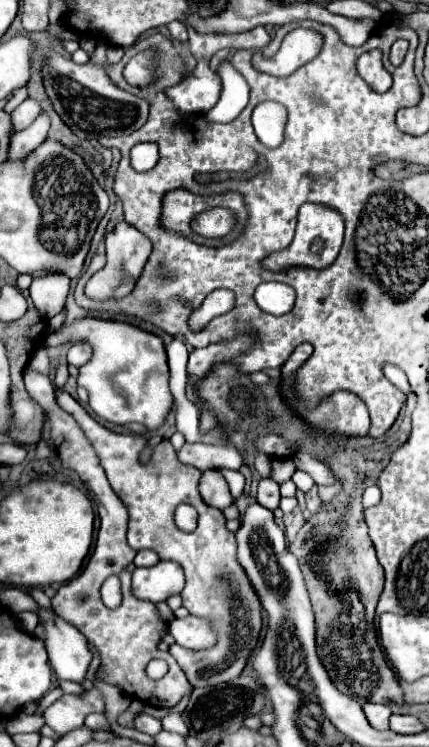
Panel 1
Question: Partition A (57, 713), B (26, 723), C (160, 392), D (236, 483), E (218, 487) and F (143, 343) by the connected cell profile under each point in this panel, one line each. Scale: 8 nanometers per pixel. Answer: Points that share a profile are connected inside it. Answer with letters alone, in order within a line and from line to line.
A
B
C F
D
E

